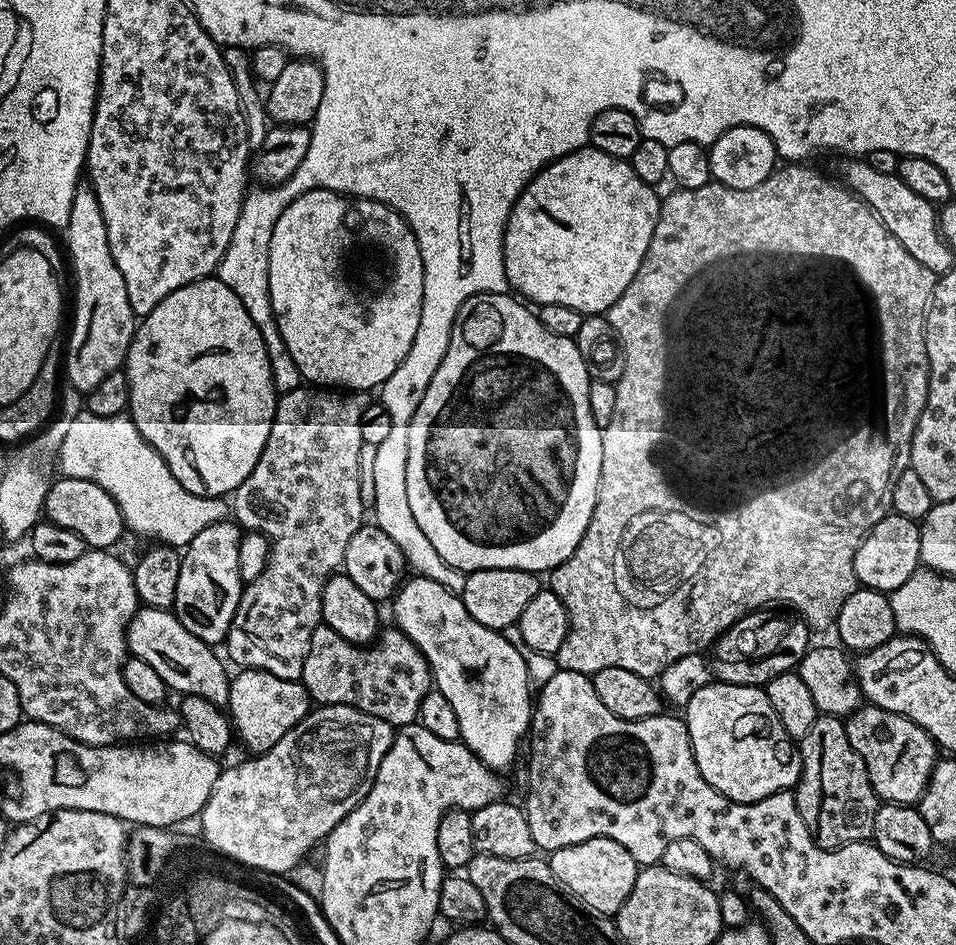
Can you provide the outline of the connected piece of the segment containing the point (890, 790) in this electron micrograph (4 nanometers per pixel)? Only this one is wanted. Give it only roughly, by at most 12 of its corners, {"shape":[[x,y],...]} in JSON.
{"shape":[[869,703],[844,720],[877,797],[919,805],[938,745]]}

